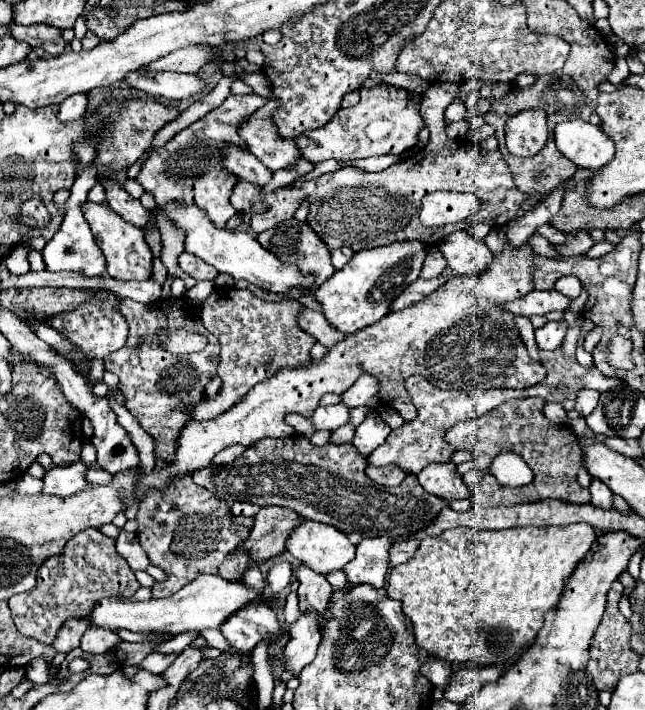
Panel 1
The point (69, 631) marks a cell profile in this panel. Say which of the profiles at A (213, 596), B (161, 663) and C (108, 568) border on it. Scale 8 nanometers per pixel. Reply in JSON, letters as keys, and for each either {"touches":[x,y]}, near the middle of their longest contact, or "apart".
{"A":{"touches":[86,621]},"B":"apart","C":{"touches":[62,625]}}

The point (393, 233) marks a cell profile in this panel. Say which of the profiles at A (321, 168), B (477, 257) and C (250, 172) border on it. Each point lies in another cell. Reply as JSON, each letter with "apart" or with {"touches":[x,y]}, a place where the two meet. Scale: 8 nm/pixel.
{"A":{"touches":[323,174]},"B":{"touches":[451,232]},"C":{"touches":[250,182]}}

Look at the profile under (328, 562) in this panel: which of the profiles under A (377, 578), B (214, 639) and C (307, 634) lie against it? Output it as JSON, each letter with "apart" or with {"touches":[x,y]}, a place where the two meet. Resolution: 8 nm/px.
{"A":{"touches":[350,560]},"B":"apart","C":"apart"}

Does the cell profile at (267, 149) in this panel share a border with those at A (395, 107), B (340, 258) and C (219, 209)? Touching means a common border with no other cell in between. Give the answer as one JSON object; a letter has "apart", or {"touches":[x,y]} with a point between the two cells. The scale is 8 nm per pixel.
{"A":{"touches":[297,147]},"B":"apart","C":{"touches":[245,120]}}

